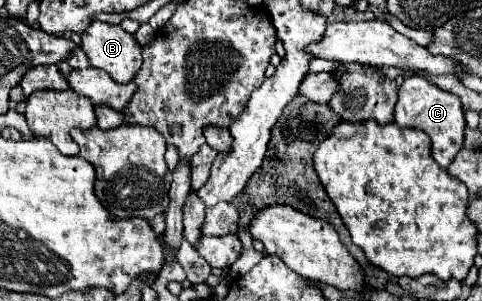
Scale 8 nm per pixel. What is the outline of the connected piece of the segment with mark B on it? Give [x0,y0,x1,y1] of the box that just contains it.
[80,22,142,84]

